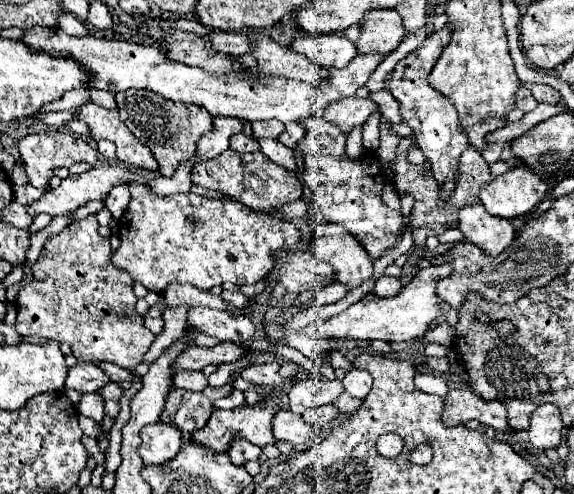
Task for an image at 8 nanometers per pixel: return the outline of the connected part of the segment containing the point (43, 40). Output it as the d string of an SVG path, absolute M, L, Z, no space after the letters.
M58 27L26 29L22 41L32 51L46 51L46 53L68 51L68 55L88 71L90 75L88 89L102 89L114 95L124 89L148 89L170 101L202 105L214 117L224 115L224 117L244 119L250 123L262 119L278 119L282 123L302 123L302 119L318 113L330 101L338 101L342 97L354 95L358 87L366 85L368 77L376 71L376 65L380 65L386 59L386 55L374 51L368 55L356 55L346 69L332 71L332 77L326 83L314 87L310 83L300 83L292 79L288 81L284 77L266 77L258 73L208 75L206 71L200 71L200 67L188 67L166 59L160 47L136 45L136 43L116 41L116 39L98 39L92 35L70 37Z

